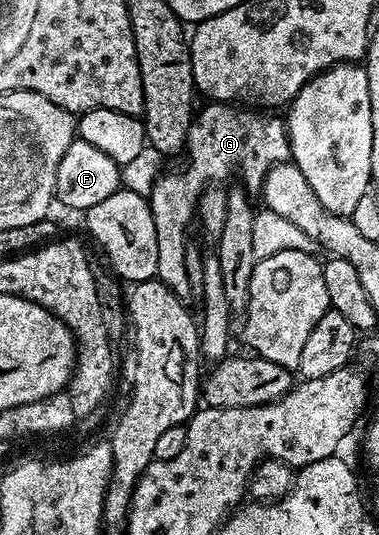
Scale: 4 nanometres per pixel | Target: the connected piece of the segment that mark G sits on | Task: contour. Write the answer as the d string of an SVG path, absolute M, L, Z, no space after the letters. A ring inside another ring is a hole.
M217 101L205 105L207 107L203 111L201 108L191 118L186 133L184 155L190 158L186 171L178 171L175 175L159 174L148 196L152 225L156 226L156 277L183 301L191 298L183 259L188 244L186 226L195 218L198 199L203 191L211 185L225 184L225 179L233 171L238 171L242 178L241 186L247 192L261 192L268 169L290 159L286 124L279 116L278 119L274 116L277 114Z

